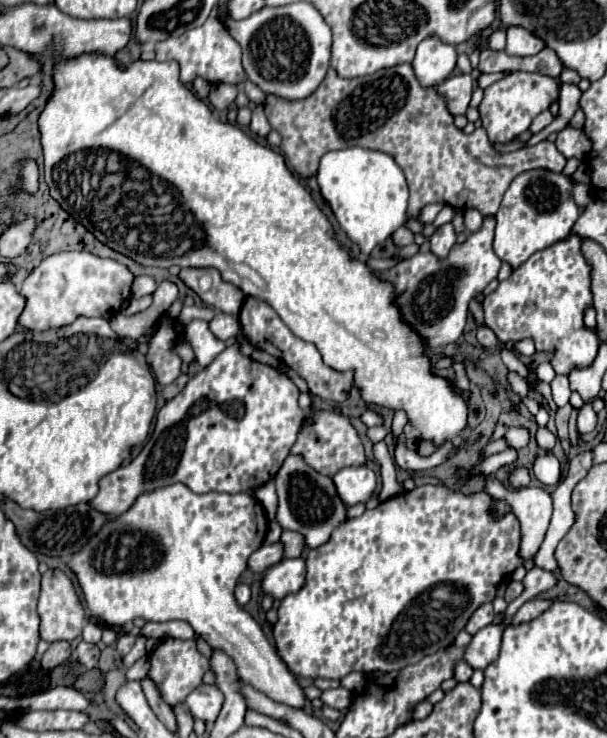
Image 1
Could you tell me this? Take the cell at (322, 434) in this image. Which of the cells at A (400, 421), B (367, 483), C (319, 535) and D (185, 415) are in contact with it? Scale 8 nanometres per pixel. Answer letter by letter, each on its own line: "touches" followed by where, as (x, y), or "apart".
A: apart
B: touches (347, 466)
C: touches (311, 466)
D: touches (297, 433)

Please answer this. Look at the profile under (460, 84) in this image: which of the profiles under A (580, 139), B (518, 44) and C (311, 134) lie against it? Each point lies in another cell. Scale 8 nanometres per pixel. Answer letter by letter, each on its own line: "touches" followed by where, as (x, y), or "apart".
A: apart
B: apart
C: touches (446, 101)

